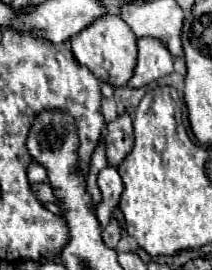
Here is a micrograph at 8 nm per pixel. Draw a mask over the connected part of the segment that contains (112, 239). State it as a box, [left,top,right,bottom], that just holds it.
[103,219,121,249]

